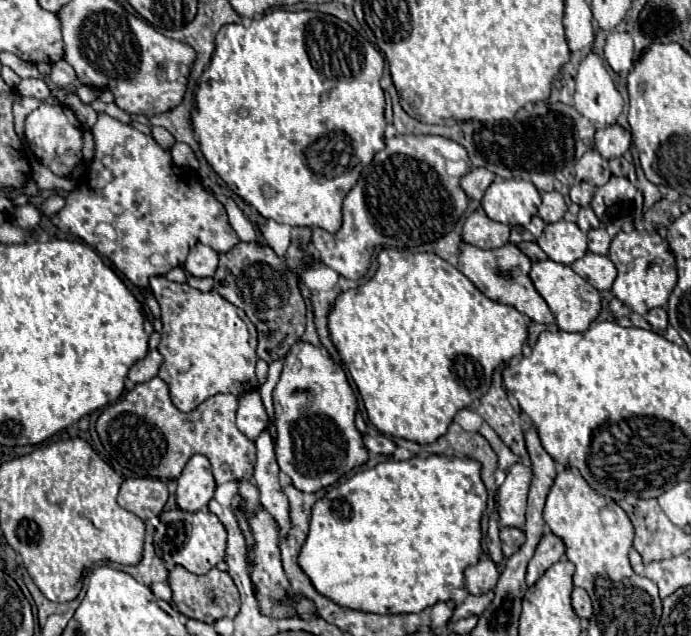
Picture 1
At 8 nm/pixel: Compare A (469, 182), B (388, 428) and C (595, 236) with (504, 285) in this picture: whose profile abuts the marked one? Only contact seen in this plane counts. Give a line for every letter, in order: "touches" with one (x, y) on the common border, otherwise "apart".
A: apart
B: touches (489, 297)
C: apart

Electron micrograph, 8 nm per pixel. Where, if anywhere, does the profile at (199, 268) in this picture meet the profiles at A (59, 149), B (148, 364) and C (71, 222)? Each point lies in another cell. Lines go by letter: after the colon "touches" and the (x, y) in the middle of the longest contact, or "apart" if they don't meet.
A: apart
B: apart
C: touches (200, 243)

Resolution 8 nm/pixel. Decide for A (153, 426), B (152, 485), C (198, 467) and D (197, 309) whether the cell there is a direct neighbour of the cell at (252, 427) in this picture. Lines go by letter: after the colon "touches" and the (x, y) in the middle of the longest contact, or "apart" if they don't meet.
A: touches (238, 427)
B: apart
C: apart
D: touches (248, 391)

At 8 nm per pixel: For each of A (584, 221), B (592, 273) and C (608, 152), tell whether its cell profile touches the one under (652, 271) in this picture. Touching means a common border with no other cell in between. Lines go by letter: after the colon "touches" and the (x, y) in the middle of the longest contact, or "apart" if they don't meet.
A: apart
B: touches (615, 270)
C: apart

